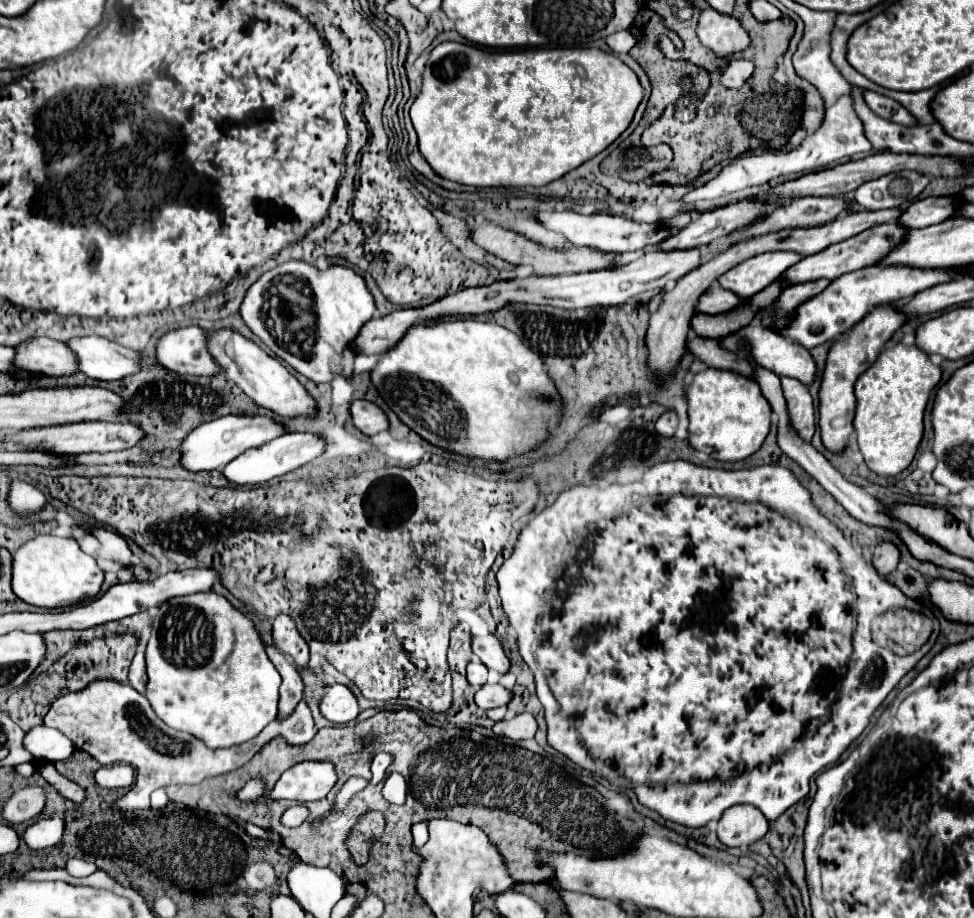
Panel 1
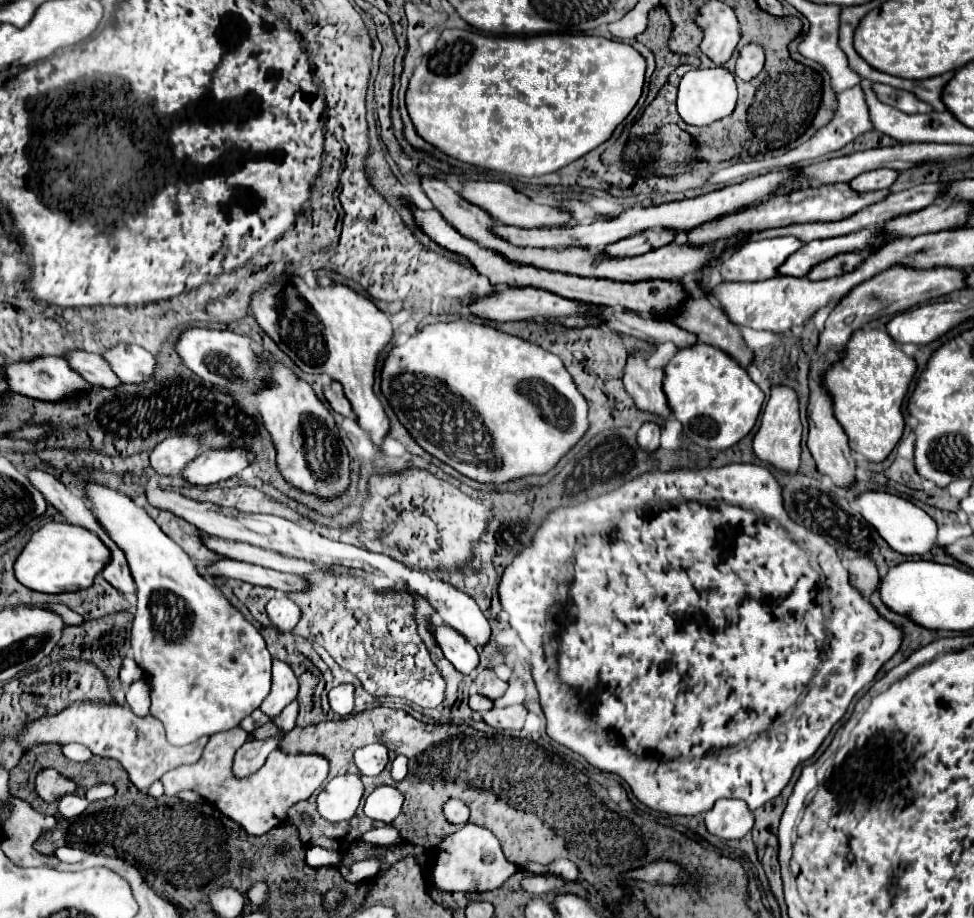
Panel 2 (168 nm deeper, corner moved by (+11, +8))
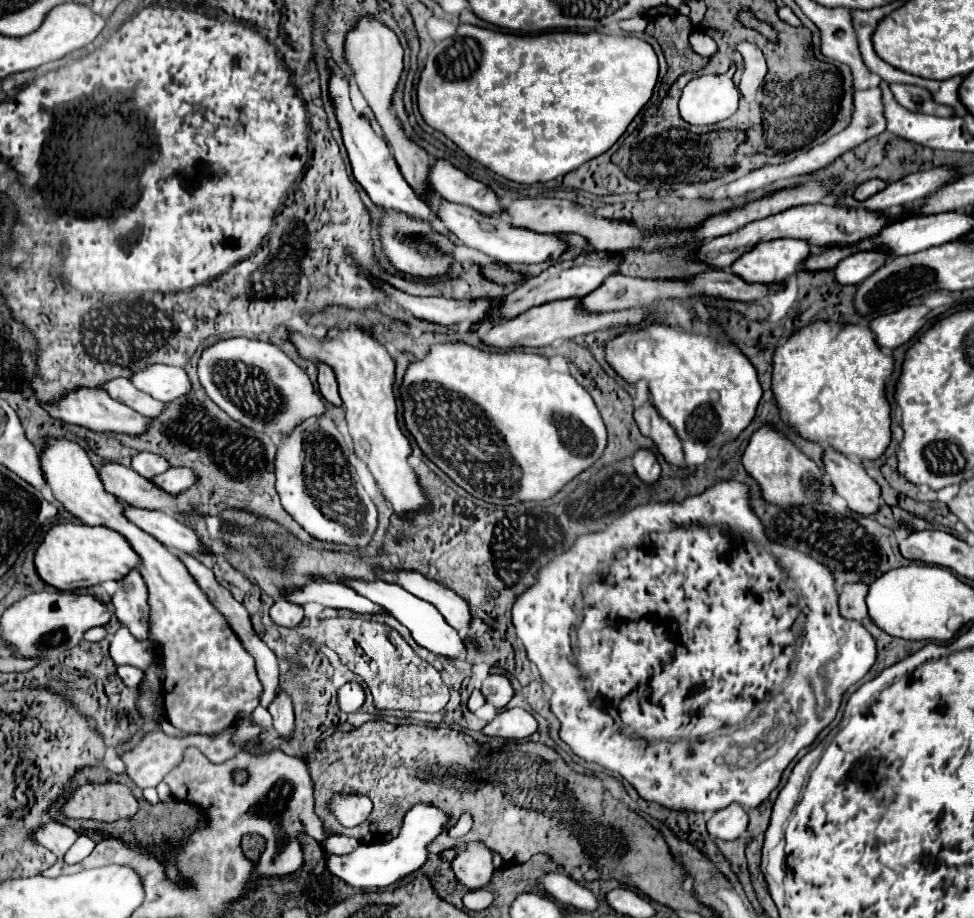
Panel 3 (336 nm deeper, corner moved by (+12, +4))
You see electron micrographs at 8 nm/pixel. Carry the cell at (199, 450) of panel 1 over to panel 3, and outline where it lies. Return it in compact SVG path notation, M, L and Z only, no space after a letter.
M138 452L136 456L132 456L132 470L136 470L144 478L152 478L154 474L160 474L160 472L164 472L168 468L170 468L170 464L158 454Z

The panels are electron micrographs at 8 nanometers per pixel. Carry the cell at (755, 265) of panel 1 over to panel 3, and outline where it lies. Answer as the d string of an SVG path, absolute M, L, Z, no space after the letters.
M770 240L762 242L732 264L732 272L746 282L780 282L802 270L812 248L806 240Z

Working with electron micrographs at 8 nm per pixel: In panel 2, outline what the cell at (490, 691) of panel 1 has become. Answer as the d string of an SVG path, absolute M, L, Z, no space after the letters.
M481 670L475 678L475 690L477 690L477 694L481 694L489 700L497 700L499 696L505 694L507 682L499 680L493 670Z

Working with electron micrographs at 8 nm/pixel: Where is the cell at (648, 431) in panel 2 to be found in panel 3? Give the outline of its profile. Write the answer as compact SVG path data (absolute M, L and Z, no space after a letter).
M638 450L632 458L632 464L644 484L654 484L660 478L660 464L656 462L656 456L652 452Z

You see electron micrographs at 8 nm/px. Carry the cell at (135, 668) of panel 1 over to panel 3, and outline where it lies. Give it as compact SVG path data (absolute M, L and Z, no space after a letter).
M130 664L118 666L118 674L122 676L122 682L124 682L130 690L136 690L138 684L140 684L140 680L142 680L142 670L136 668L136 666L130 666Z

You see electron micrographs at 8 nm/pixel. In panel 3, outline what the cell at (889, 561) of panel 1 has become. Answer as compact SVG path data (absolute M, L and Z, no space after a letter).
M846 584L840 598L838 598L838 606L840 606L840 614L848 620L862 620L866 618L866 598L868 594L868 586L864 584Z

